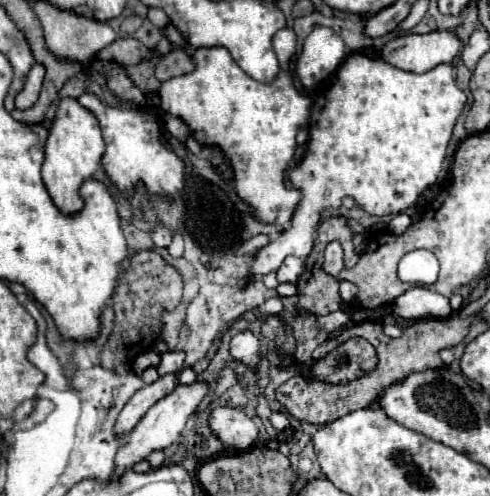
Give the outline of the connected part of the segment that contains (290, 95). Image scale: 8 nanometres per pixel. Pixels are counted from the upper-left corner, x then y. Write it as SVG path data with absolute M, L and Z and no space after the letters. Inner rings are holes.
M287 27L273 35L273 49L281 63L281 73L273 83L251 79L225 47L207 47L191 55L195 63L193 73L173 77L159 89L161 109L181 119L201 145L221 147L235 169L235 191L257 211L261 221L275 223L283 229L291 223L303 195L299 189L287 189L283 185L283 173L297 147L297 129L309 121L311 113L311 99L297 93L289 73L295 41L295 33Z

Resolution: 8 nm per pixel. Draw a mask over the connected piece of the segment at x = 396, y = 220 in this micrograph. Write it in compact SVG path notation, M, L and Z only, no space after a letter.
M397 213L397 215L393 215L393 219L391 219L391 223L389 223L391 231L397 233L397 235L401 235L409 225L411 225L411 219L409 219L407 213Z

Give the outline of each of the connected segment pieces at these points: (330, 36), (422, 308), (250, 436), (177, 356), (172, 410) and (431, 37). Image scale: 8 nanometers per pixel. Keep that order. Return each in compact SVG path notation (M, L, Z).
M315 27L305 39L303 53L297 61L297 75L305 89L315 89L331 79L345 59L343 39L327 27Z
M413 287L399 295L393 303L393 315L403 317L405 321L419 319L445 319L453 313L449 299L435 291L423 287Z
M217 407L211 415L211 429L225 447L251 451L259 441L259 429L243 411L233 407Z
M167 351L161 355L161 363L157 367L157 373L159 375L169 375L169 373L175 373L181 365L183 365L183 359L185 359L185 353L177 353L177 351Z
M195 381L193 385L177 385L175 391L171 395L167 395L165 399L161 399L155 407L149 409L149 413L137 423L137 427L127 435L125 447L121 447L121 451L117 451L117 467L115 467L115 475L123 475L125 469L131 469L135 463L147 459L153 451L165 451L171 443L177 441L177 437L181 435L187 419L191 413L195 413L197 405L201 403L201 399L207 393L207 385Z
M433 31L427 35L399 35L389 41L381 59L411 73L425 73L439 63L451 63L461 49L453 31Z

